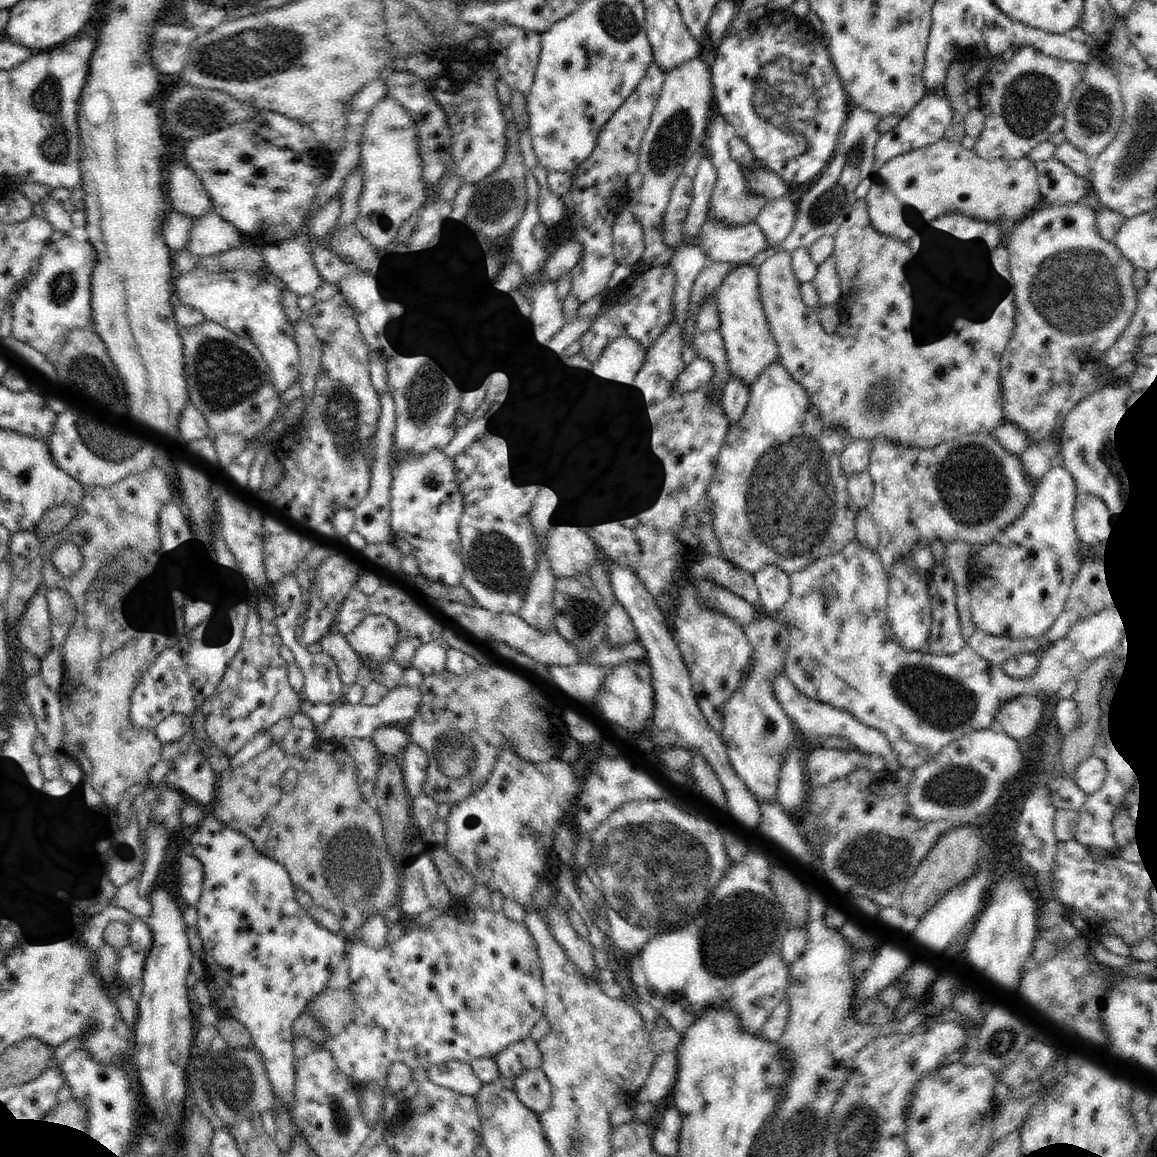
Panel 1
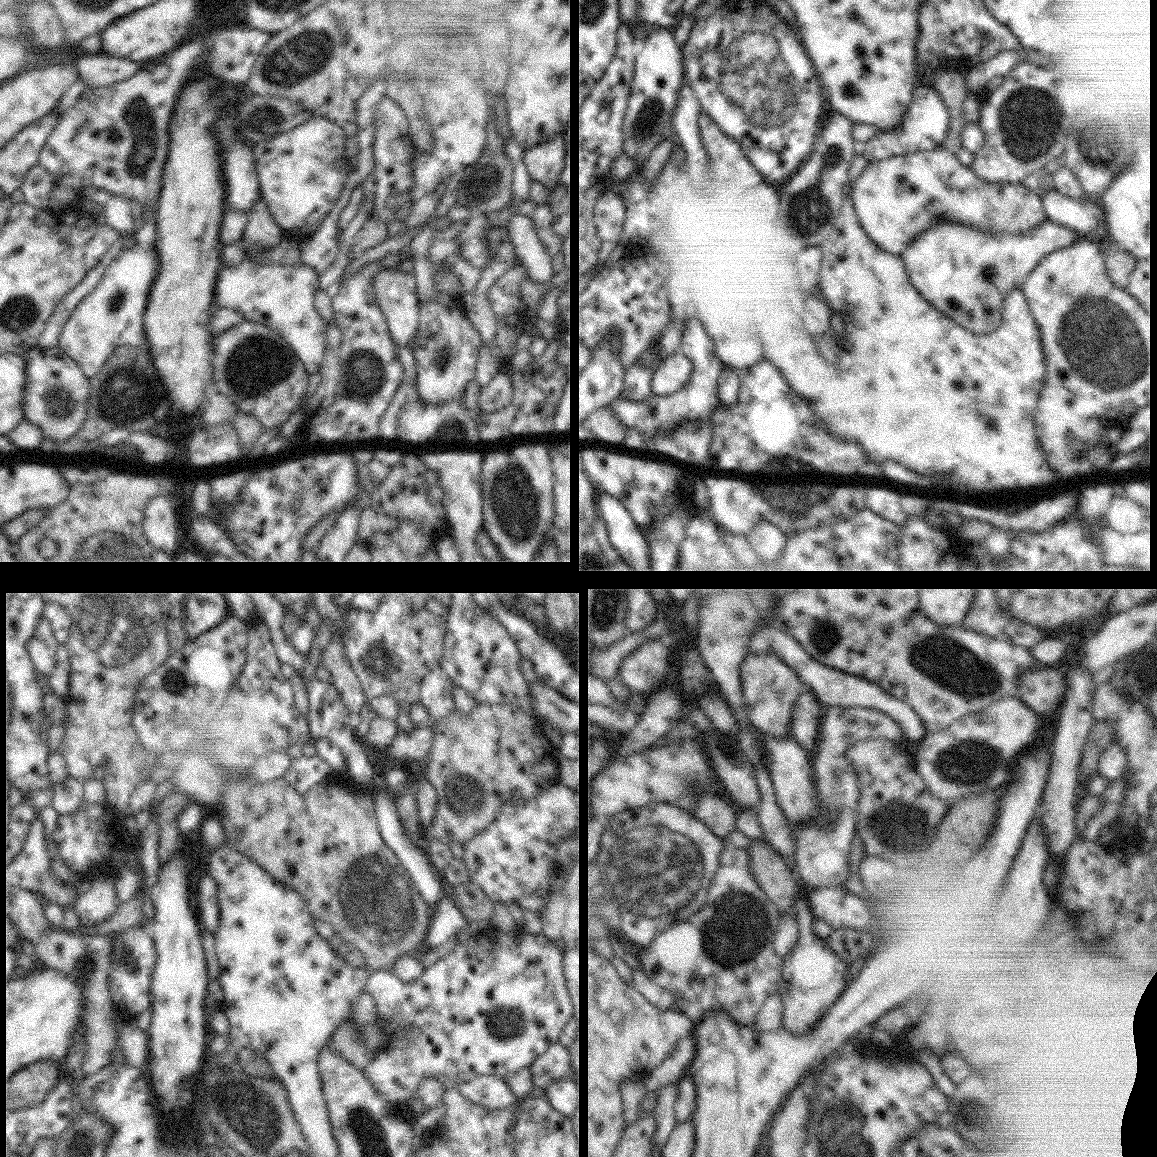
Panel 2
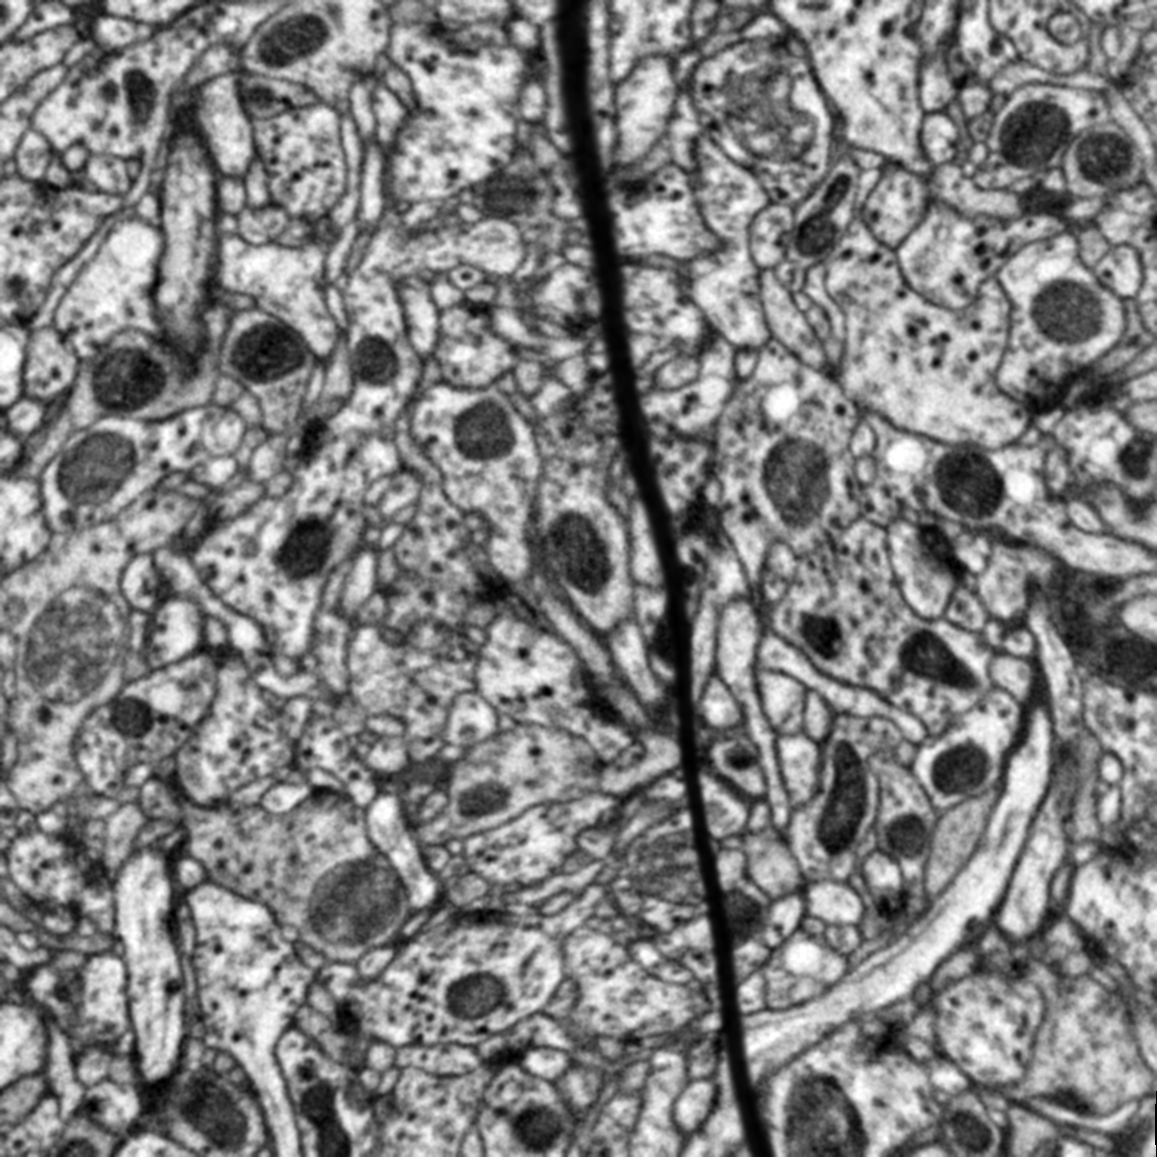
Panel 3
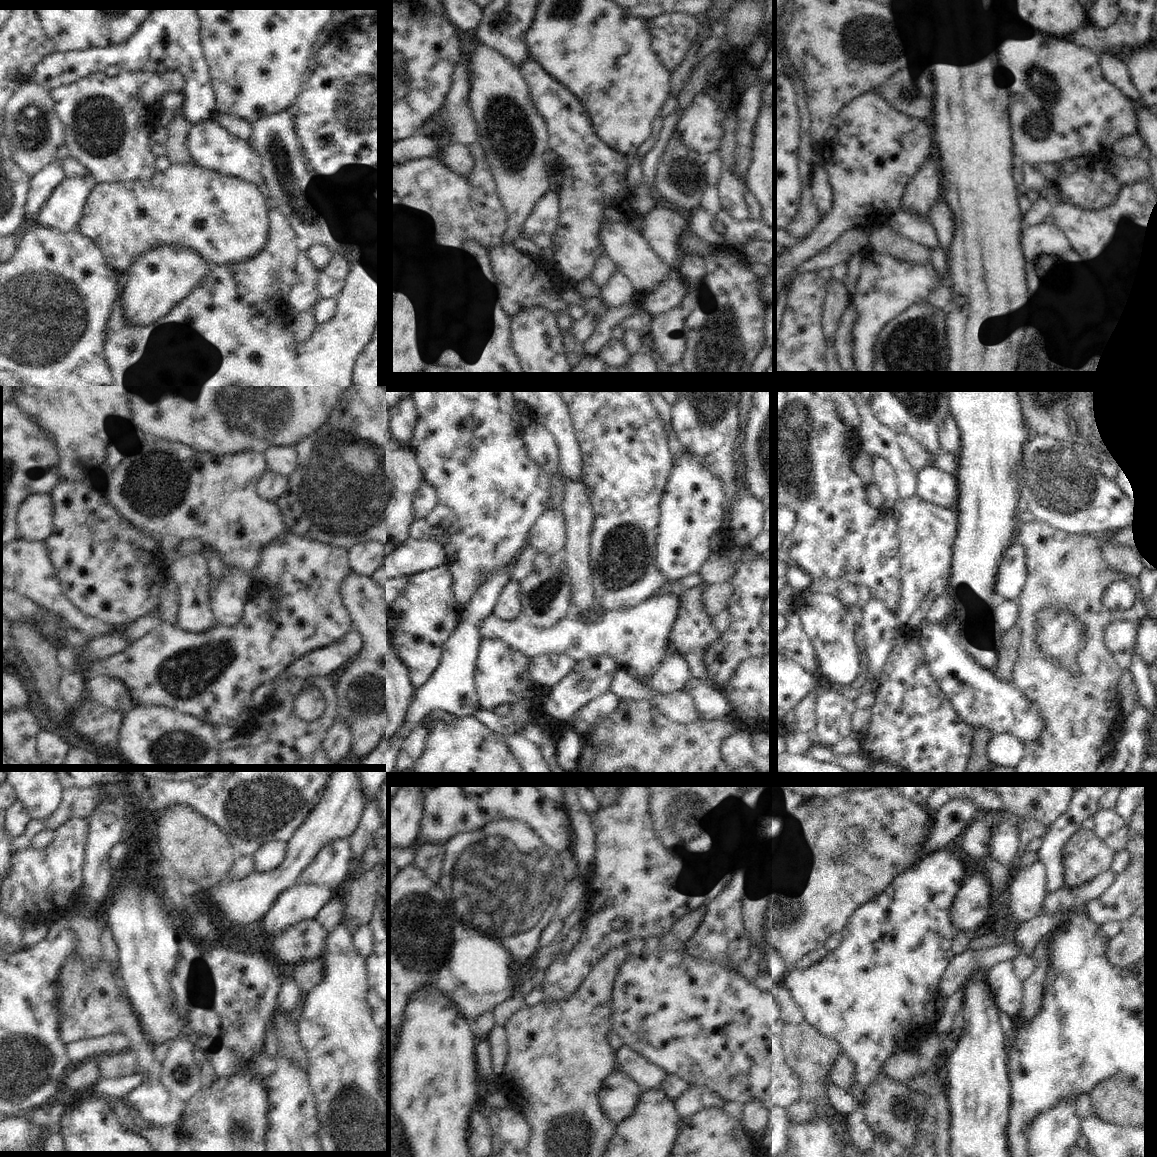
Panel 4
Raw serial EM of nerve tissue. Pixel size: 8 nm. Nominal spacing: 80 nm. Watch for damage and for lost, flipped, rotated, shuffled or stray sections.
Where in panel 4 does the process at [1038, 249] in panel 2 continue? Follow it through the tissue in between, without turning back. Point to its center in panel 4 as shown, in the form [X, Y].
[155, 282]

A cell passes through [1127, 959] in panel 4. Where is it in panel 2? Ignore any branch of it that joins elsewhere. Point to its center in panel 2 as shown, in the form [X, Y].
[89, 959]

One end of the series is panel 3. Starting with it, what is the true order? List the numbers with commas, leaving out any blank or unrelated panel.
3, 2, 1, 4

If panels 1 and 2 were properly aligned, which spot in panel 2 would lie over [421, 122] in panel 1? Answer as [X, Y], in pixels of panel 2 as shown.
[414, 117]

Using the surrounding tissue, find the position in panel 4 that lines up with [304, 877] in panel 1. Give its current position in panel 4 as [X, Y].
[833, 921]

